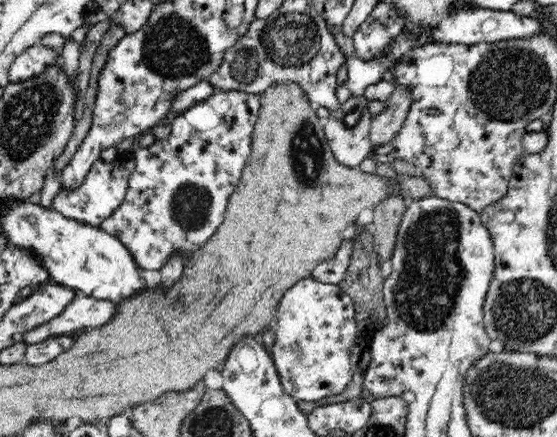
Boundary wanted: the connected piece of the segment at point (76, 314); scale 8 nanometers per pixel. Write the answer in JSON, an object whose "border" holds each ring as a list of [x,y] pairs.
{"border":[[[77,294],[71,303],[51,321],[27,332],[27,345],[42,343],[54,336],[63,336],[69,331],[84,331],[106,324],[116,312],[116,304],[87,295]]]}

